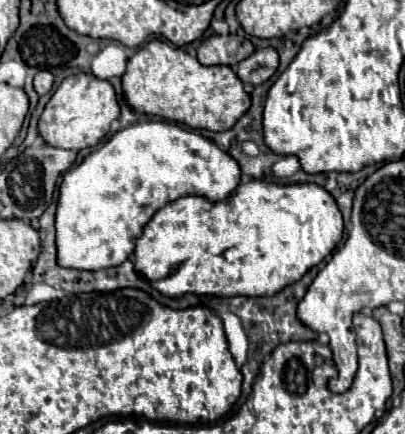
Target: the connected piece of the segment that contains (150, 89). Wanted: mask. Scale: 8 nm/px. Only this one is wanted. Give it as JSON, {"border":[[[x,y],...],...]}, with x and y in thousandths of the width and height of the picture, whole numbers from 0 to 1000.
{"border":[[[373,92],[319,134],[304,171],[304,212],[319,244],[348,263],[398,267],[407,276],[462,286],[467,295],[565,300],[620,240],[600,189],[565,152],[501,152],[486,134],[467,129],[407,92]]]}

